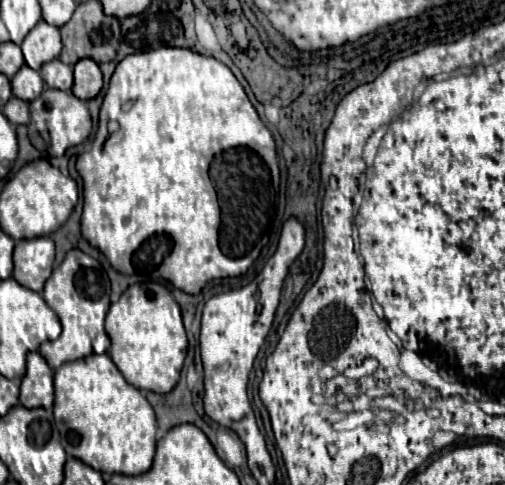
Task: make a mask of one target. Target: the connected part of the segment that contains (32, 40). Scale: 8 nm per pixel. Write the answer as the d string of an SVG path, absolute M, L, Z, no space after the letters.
M40 20L24 38L22 42L22 52L24 60L32 70L40 70L42 64L58 58L62 50L62 40L60 40L60 30L56 26L50 26L48 22Z

